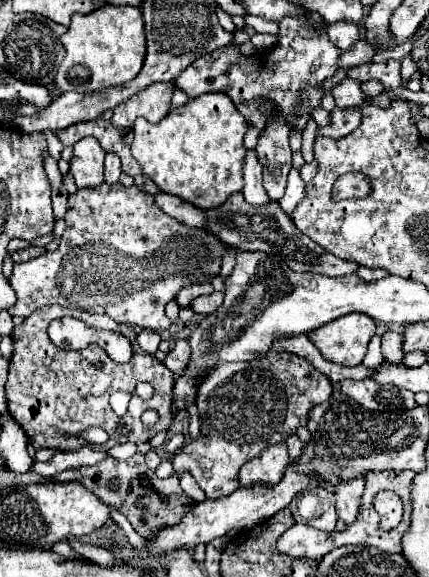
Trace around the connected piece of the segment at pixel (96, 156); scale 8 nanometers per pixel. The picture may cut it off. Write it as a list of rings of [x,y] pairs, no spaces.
[[[91,136],[79,140],[73,146],[73,158],[69,164],[77,188],[91,188],[103,184],[103,160],[105,150]]]

